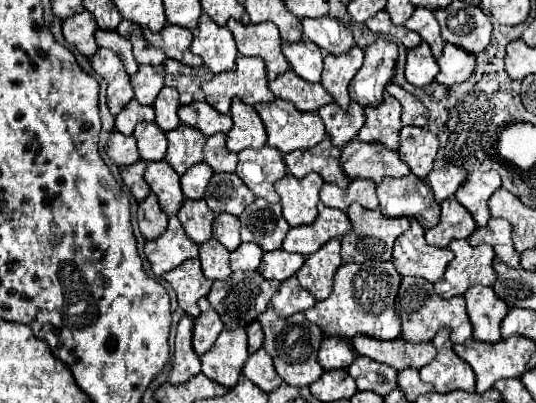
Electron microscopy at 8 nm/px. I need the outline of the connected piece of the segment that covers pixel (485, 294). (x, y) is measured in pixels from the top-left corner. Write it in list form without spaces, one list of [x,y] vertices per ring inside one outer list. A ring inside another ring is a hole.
[[[472,285],[464,293],[466,311],[472,323],[472,337],[486,343],[500,341],[500,323],[508,313],[508,305],[496,297],[492,287]]]

